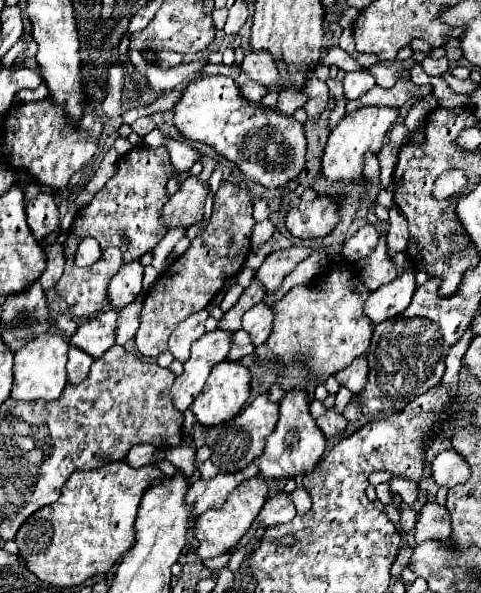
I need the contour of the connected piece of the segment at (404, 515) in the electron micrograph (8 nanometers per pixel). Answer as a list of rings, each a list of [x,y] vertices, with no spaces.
[[[400,502],[396,508],[398,512],[400,512],[400,528],[402,528],[404,532],[410,532],[410,530],[416,526],[416,518],[418,518],[414,506],[408,506],[408,504]]]

